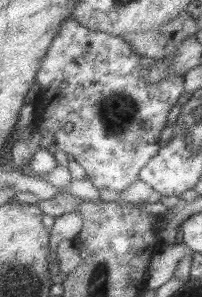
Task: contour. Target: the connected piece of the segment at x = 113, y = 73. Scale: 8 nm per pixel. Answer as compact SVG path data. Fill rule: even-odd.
M70 16L43 59L36 82L39 96L35 113L41 120L39 129L42 134L49 132L54 138L51 149L71 156L99 190L108 188L113 192L127 190L127 186L138 180L138 172L157 154L157 150L161 150L161 144L165 142L157 142L159 132L165 126L171 106L175 106L177 98L184 92L183 75L169 75L154 83L143 80L139 76L139 56L127 43L121 36L91 30ZM67 122L74 125L72 131L65 132Z

